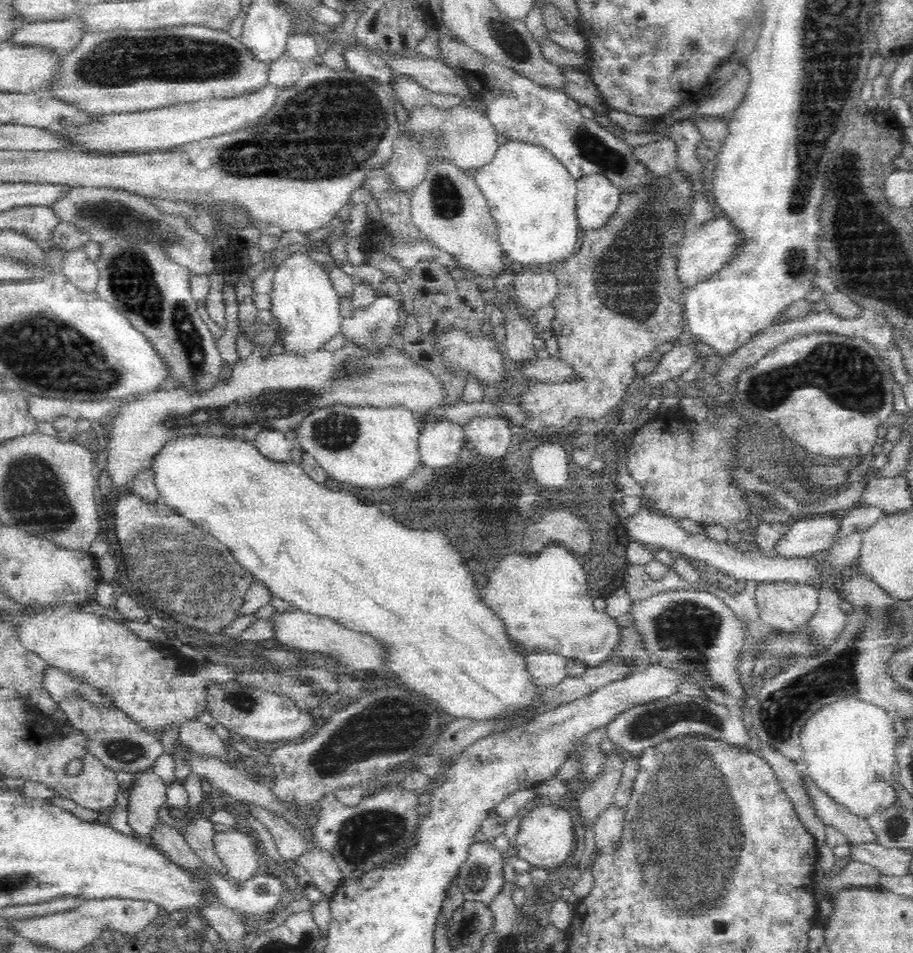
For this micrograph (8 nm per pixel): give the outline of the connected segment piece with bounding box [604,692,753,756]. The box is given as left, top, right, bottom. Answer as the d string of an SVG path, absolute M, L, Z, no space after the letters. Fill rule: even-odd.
M674 692L668 696L642 703L618 714L604 729L606 735L616 745L622 746L630 755L640 756L648 748L656 747L665 741L683 736L701 736L710 741L725 743L730 747L744 751L753 747L750 730L740 719L740 714L732 712L726 706L714 704L704 696Z

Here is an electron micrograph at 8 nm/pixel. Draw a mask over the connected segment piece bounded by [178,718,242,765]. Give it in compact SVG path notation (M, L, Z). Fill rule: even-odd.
M197 718L184 719L178 727L179 740L185 746L190 746L197 754L222 757L231 765L242 764L230 761L226 752L226 743L220 740L212 726L208 726L206 722L201 722Z

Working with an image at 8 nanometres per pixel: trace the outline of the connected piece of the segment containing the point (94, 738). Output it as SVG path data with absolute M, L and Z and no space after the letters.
M82 698L66 699L58 703L58 708L68 719L70 727L86 733L89 750L110 770L139 775L152 770L158 758L165 754L164 746L158 737L154 733L146 734L144 727L135 723L120 709L97 708Z

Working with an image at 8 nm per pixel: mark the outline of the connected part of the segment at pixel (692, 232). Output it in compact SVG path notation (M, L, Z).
M716 216L716 218L704 222L702 226L691 225L686 233L686 238L679 246L677 254L677 266L675 275L678 276L677 283L679 288L686 290L692 288L696 284L700 284L706 277L712 276L714 272L718 272L726 260L730 260L733 256L733 248L741 241L733 228L730 228L729 220L726 217Z

